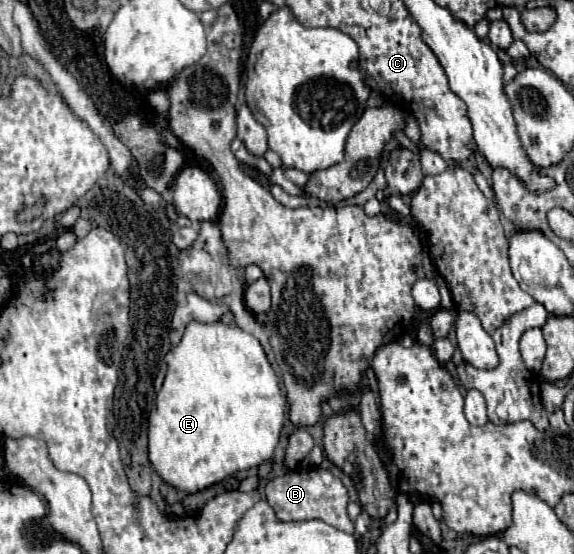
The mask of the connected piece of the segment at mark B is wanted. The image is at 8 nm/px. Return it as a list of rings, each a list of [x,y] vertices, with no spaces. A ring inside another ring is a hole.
[[[324,468],[314,470],[302,470],[302,472],[286,472],[280,478],[274,478],[266,484],[266,500],[276,510],[278,520],[312,520],[312,518],[324,518],[326,524],[344,530],[348,534],[354,534],[354,522],[346,514],[348,504],[348,492],[340,478],[336,478],[332,472]]]

